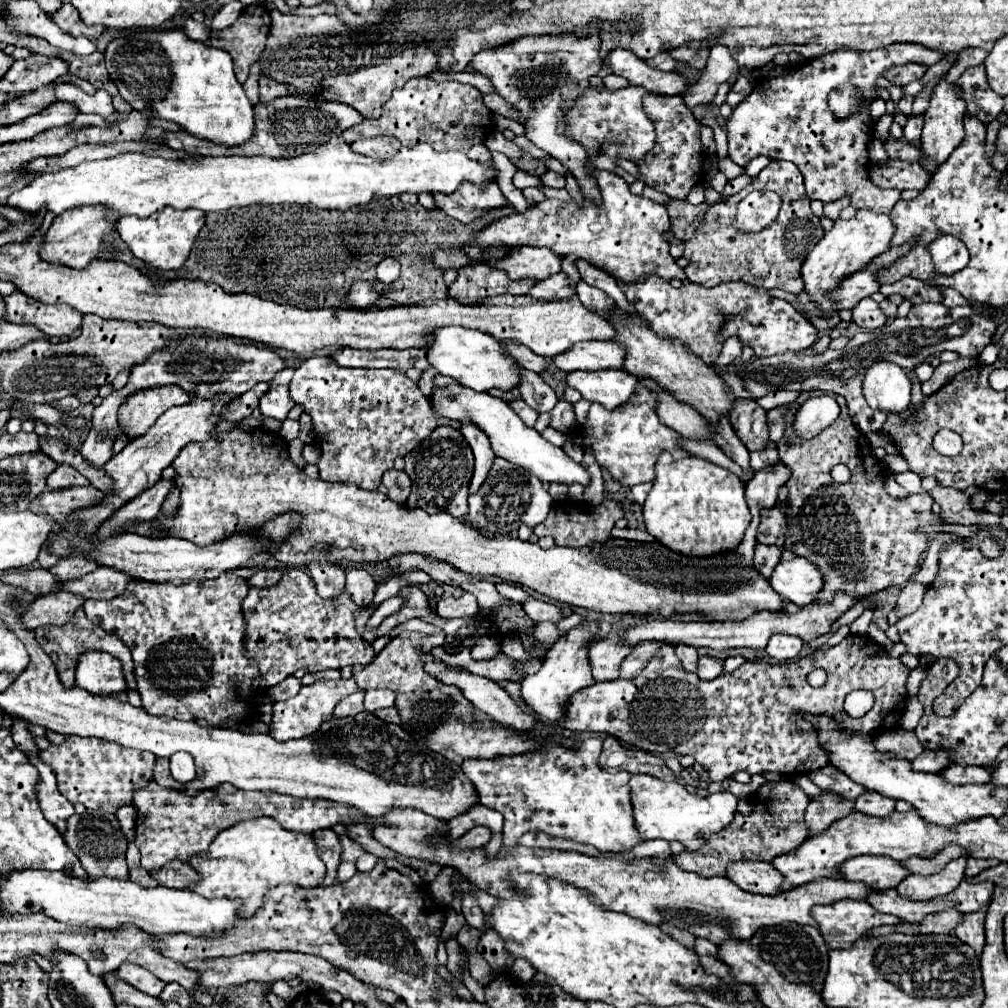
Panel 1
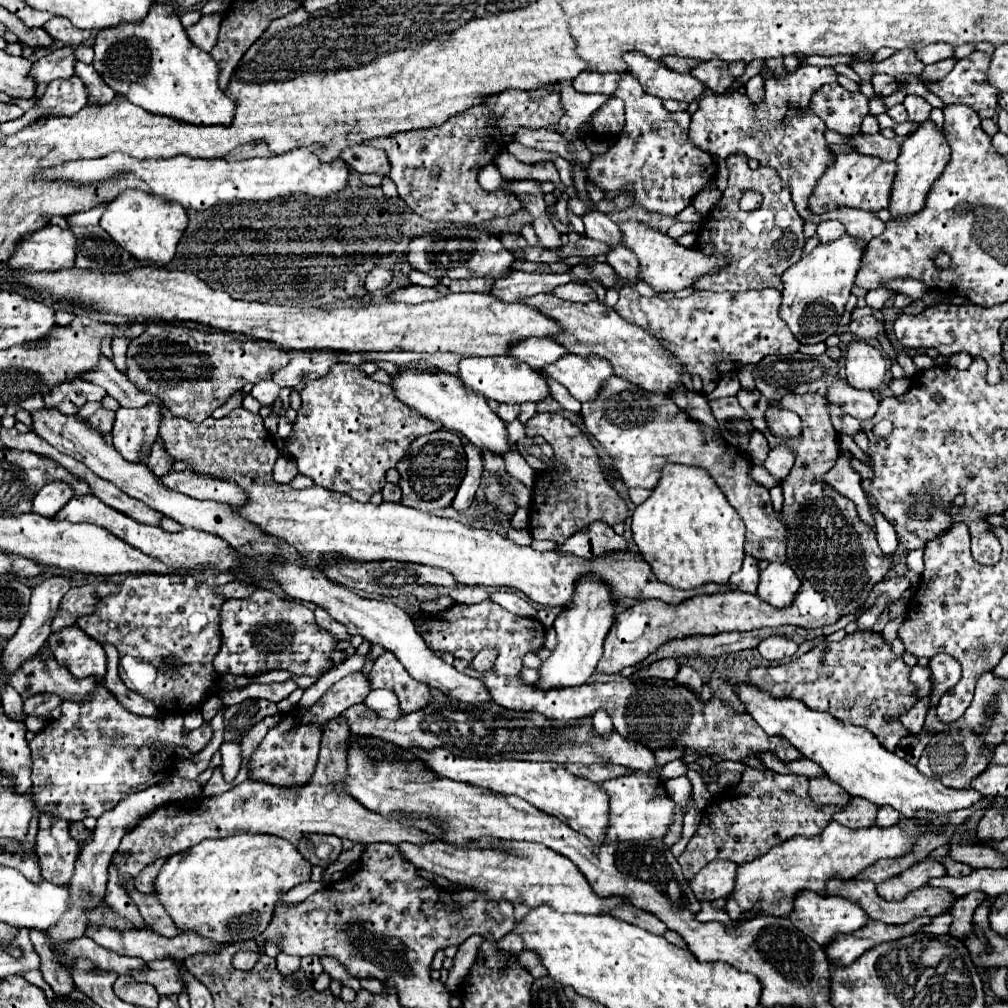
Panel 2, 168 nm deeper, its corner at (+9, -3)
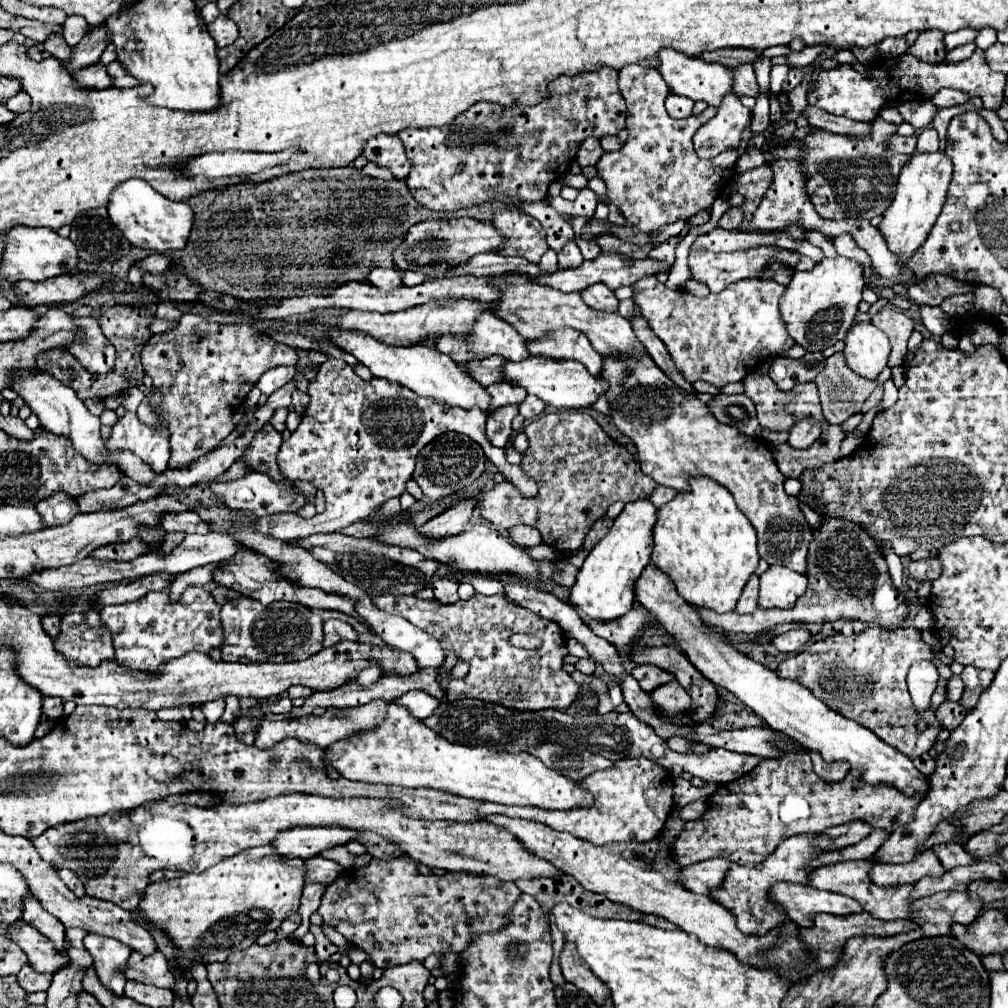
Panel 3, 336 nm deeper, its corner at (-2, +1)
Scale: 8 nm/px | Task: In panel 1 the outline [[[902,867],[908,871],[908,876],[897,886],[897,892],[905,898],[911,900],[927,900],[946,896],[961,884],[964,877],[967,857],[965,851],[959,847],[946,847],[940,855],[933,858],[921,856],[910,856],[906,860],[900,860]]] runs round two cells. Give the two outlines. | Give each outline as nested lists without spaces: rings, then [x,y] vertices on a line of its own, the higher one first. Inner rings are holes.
[[[946,847],[940,855],[933,858],[925,858],[921,856],[910,856],[906,860],[900,860],[902,867],[911,874],[931,875],[945,868],[948,862],[954,858],[966,856],[965,851],[959,847]]]
[[[960,856],[948,862],[945,868],[931,875],[908,873],[896,890],[901,896],[911,898],[911,900],[927,900],[946,896],[965,879],[966,866],[967,857]]]

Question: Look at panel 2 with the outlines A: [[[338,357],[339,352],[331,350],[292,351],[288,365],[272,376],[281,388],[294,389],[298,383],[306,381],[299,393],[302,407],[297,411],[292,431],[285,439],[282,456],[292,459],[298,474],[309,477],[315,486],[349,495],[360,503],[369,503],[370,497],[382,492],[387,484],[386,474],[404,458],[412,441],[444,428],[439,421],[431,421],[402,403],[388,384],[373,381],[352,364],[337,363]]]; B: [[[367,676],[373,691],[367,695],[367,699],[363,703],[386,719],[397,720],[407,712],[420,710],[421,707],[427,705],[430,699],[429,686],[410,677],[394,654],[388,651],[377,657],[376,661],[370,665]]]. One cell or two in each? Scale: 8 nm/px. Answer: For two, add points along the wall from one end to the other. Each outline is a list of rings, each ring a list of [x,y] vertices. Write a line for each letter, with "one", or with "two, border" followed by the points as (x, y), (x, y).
A: two, border (336, 363), (332, 364), (322, 376), (306, 381)
B: two, border (373, 689), (377, 687), (388, 688), (399, 701), (399, 707), (405, 712)

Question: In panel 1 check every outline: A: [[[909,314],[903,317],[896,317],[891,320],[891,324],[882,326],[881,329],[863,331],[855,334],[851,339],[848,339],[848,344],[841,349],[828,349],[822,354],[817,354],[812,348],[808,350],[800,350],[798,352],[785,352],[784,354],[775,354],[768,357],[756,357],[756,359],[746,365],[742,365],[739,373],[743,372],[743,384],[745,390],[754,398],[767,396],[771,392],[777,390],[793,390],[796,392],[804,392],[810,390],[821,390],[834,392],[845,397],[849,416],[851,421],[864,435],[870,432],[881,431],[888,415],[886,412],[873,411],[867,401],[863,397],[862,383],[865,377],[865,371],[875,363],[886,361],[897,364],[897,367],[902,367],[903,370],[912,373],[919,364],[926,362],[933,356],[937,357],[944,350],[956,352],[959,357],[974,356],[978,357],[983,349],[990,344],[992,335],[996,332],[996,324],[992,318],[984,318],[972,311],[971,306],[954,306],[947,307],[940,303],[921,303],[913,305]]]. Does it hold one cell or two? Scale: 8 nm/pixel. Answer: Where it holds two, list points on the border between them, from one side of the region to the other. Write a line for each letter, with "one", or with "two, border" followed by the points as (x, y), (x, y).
A: one

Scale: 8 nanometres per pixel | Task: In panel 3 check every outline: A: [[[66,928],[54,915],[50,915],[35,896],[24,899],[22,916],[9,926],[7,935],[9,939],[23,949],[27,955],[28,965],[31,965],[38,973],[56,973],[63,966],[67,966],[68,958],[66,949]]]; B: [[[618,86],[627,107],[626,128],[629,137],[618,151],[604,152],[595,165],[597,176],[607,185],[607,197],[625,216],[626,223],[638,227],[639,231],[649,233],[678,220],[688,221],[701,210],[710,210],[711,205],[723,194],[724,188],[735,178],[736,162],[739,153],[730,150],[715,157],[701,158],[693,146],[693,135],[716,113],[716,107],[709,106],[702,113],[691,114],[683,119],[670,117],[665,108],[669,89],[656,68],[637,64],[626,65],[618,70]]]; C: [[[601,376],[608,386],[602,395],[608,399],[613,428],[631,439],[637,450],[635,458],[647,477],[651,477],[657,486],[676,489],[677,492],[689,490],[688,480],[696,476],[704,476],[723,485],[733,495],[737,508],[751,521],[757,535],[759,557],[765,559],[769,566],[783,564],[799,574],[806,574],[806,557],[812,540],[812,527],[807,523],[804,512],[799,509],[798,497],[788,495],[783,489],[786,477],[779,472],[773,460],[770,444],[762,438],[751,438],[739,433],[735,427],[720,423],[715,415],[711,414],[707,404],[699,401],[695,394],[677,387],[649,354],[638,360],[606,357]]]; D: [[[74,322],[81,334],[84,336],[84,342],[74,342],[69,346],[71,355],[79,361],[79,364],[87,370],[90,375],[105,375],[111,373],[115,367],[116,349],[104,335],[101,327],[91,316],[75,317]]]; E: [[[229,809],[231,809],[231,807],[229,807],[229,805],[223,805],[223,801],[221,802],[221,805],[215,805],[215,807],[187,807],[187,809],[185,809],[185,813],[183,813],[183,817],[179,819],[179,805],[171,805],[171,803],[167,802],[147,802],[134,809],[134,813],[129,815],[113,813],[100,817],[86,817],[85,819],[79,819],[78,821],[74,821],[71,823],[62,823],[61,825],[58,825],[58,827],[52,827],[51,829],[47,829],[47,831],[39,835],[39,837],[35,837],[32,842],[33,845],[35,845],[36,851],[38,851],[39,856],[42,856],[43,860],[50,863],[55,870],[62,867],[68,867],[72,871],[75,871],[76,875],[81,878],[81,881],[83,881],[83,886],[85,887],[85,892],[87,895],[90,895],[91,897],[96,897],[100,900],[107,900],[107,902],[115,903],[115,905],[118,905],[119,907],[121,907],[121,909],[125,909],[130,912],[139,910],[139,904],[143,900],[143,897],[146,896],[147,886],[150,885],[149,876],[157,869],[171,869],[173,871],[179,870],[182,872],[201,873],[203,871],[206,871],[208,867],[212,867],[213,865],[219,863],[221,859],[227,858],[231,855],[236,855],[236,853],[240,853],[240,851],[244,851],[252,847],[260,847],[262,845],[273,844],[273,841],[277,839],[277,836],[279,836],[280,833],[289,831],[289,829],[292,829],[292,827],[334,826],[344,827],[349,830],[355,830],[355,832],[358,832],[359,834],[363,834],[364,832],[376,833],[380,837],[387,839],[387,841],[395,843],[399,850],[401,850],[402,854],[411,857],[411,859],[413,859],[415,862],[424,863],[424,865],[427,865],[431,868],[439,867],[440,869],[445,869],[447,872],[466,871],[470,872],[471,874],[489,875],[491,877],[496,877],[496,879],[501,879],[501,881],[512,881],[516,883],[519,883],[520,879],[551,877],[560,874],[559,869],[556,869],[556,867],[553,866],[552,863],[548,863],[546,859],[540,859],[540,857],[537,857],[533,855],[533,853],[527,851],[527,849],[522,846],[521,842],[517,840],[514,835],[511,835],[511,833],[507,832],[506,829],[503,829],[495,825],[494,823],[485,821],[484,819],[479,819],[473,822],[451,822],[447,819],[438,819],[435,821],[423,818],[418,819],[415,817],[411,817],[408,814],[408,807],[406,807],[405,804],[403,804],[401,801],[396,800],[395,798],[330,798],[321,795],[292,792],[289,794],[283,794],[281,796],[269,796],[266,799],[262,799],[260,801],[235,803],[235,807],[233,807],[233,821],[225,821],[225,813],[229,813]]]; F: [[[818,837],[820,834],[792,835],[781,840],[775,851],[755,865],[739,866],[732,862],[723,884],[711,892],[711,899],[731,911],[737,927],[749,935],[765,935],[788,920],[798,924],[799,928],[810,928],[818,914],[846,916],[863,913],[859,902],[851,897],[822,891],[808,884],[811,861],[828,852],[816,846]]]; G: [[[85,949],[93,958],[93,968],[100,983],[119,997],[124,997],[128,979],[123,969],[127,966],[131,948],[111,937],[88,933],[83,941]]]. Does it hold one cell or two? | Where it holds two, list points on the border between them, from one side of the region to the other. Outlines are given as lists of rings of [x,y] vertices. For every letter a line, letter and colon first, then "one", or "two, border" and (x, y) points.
A: two, border (21, 917), (45, 936), (56, 951), (64, 952)
B: one
C: one
D: one
E: one
F: two, border (807, 884), (779, 881), (770, 889), (771, 900), (785, 912), (788, 919)
G: one

